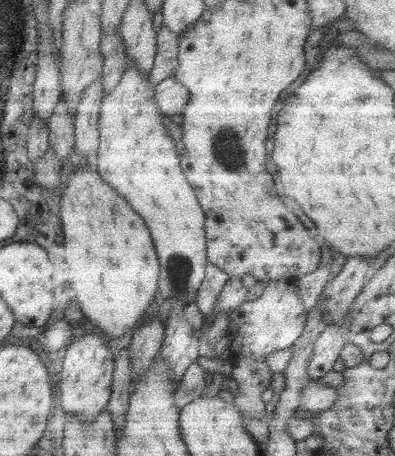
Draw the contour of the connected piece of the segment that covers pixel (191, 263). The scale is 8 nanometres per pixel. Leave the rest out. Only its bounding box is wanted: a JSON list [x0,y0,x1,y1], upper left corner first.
[97,61,206,317]

